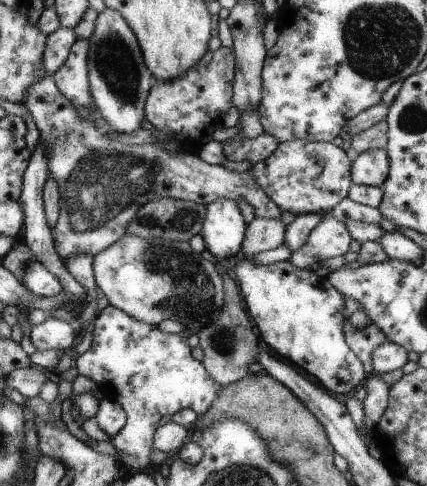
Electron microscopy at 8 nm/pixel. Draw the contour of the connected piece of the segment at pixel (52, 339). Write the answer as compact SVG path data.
M48 315L44 323L32 328L31 341L37 350L65 351L72 347L76 334L78 333L78 323L63 322Z

